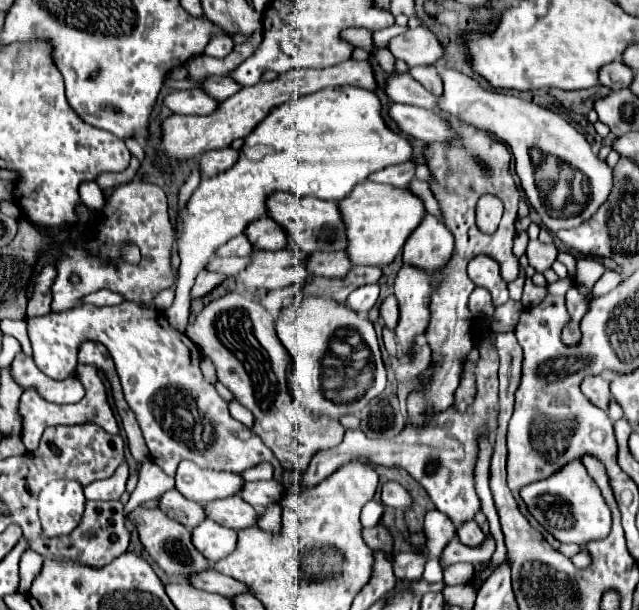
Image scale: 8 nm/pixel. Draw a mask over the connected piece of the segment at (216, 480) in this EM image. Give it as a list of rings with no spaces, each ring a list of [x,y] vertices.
[[[187,460],[179,464],[175,476],[175,488],[185,498],[195,500],[199,504],[235,496],[241,492],[243,484],[245,480],[239,474],[197,468],[197,464],[189,464]]]

